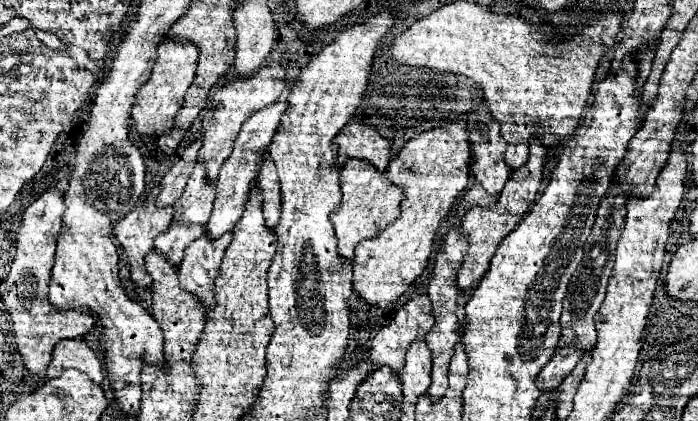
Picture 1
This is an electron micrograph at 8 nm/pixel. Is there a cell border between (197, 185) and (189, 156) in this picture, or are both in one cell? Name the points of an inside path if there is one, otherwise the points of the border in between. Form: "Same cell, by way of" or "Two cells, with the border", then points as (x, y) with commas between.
Two cells, with the border (173, 206), (181, 197), (181, 192), (184, 192), (185, 184), (197, 164)

